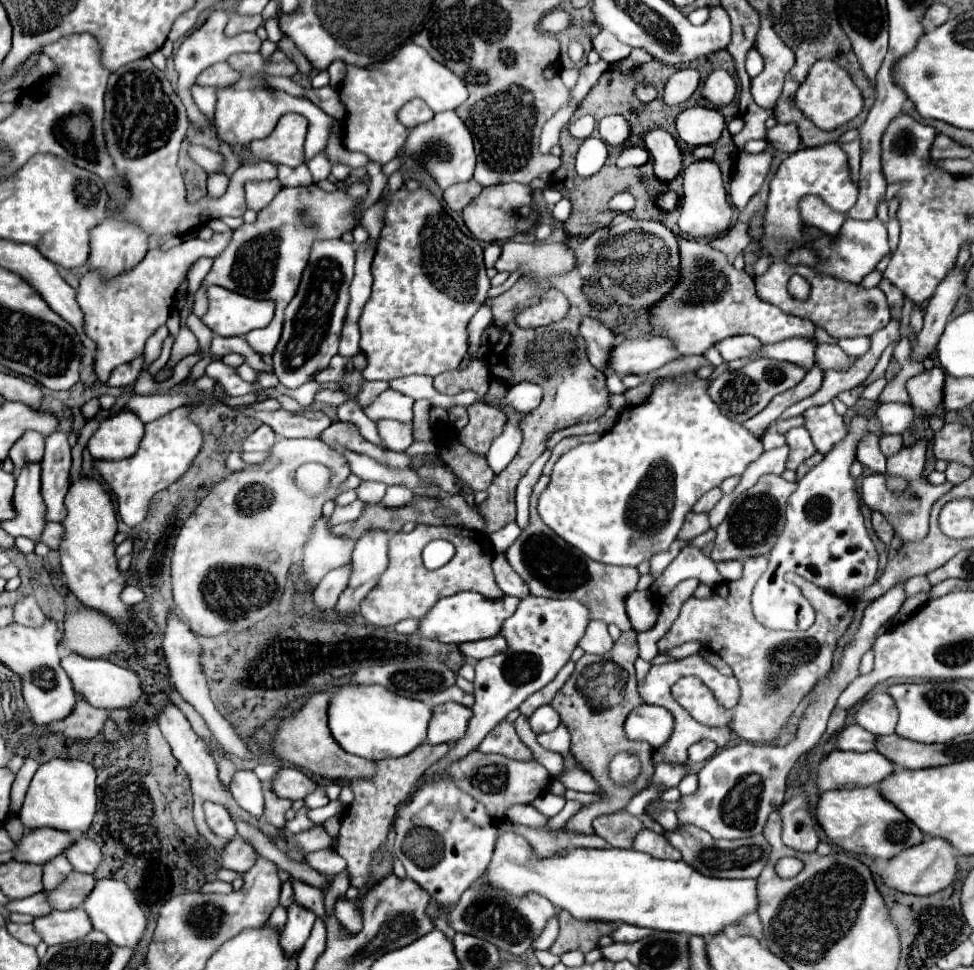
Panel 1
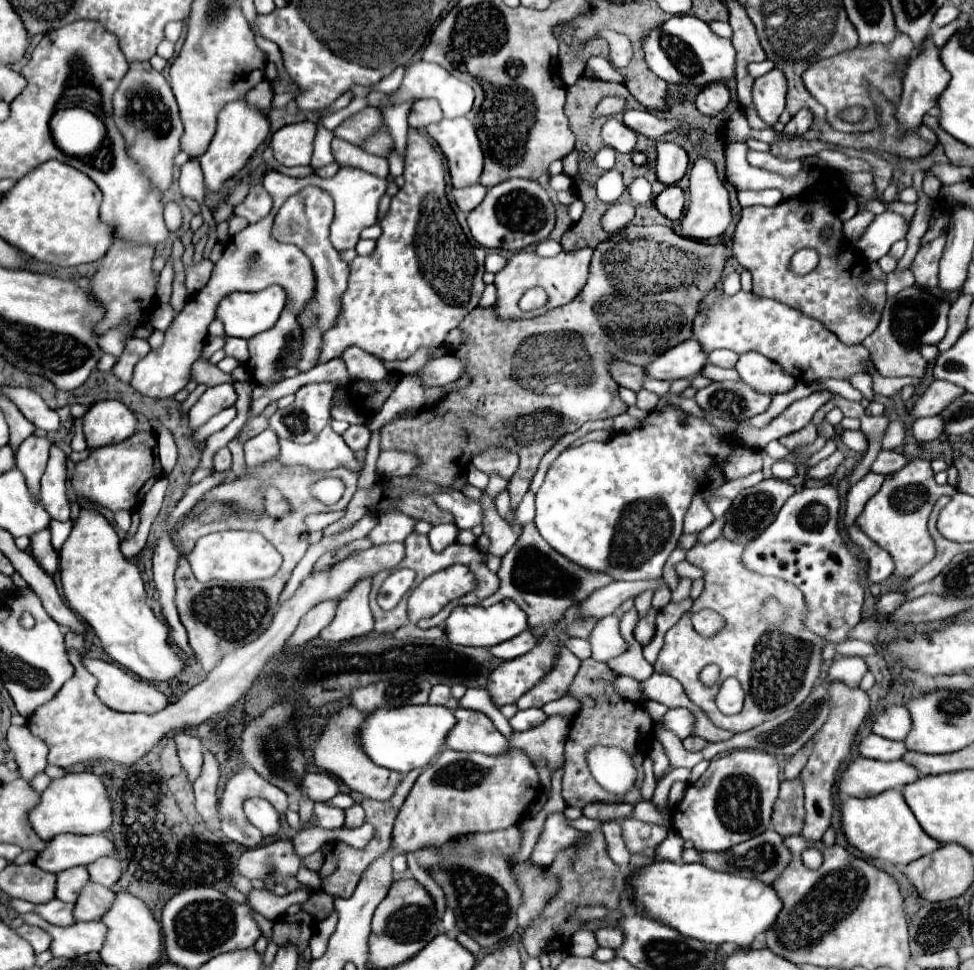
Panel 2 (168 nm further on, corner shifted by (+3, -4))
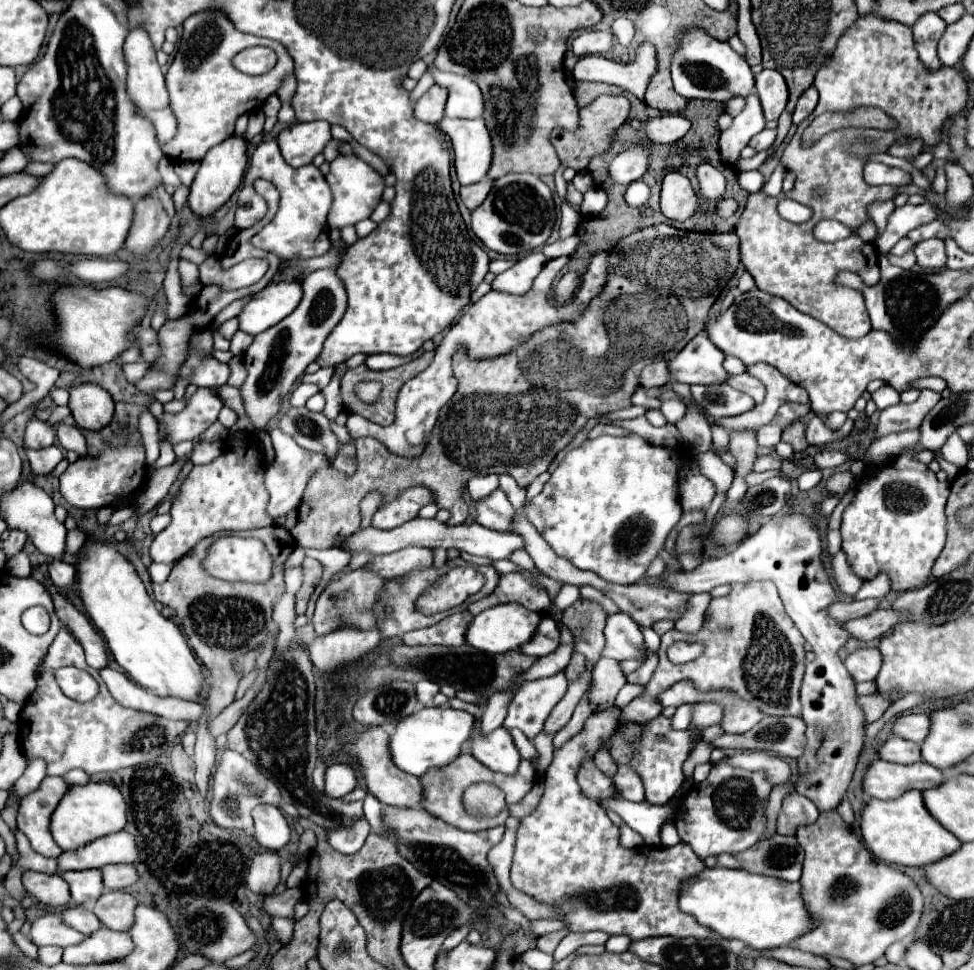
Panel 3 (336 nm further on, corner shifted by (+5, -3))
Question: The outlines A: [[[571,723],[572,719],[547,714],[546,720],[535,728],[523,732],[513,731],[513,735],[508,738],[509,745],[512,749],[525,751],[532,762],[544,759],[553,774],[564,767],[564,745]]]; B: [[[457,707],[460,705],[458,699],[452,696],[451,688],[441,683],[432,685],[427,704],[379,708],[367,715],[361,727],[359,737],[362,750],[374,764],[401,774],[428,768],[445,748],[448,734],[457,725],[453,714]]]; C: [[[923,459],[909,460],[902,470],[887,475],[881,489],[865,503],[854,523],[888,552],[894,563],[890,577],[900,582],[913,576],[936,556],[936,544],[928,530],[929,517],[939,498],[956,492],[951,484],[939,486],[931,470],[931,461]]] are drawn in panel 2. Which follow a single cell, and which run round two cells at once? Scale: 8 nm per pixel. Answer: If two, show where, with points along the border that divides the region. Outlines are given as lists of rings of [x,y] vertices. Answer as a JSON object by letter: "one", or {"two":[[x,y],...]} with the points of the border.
{"A":"one","B":{"two":[[427,703],[445,705],[454,710]]},"C":"one"}

